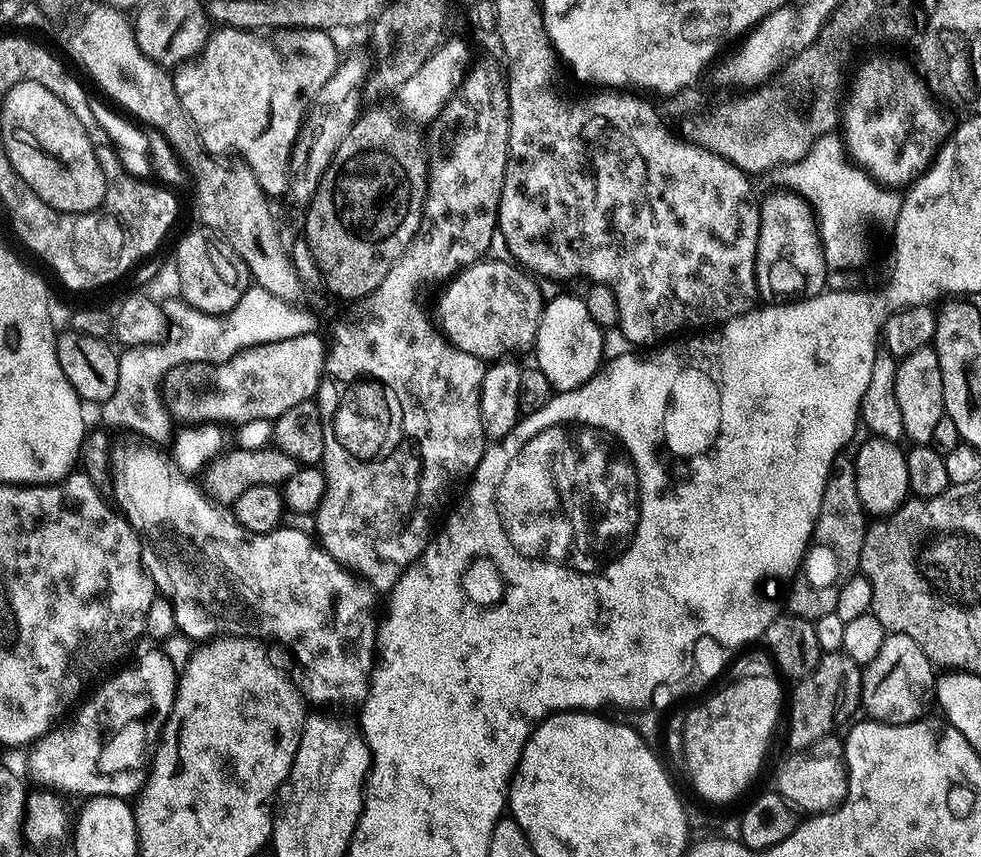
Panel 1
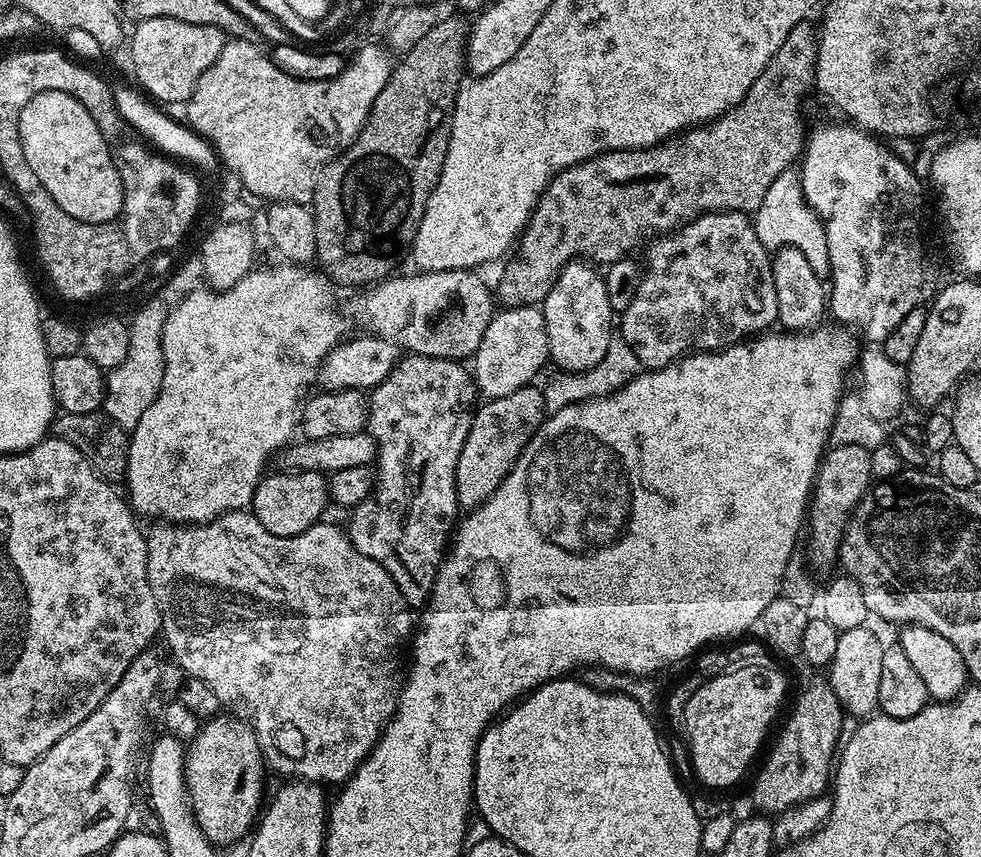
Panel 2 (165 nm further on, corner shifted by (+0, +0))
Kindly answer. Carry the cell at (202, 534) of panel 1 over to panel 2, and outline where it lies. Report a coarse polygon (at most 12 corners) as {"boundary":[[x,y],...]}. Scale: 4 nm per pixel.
{"boundary":[[157,523],[185,677],[343,785],[414,616],[338,525]]}

